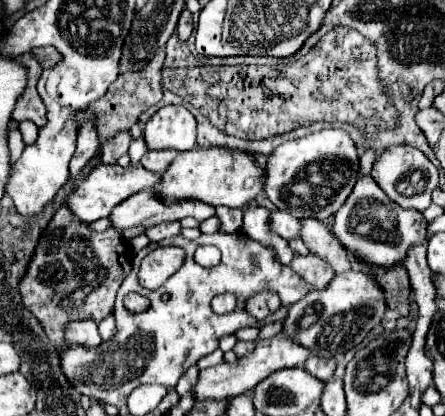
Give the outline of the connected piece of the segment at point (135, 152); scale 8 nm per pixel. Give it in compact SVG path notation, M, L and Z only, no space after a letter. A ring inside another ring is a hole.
M143 138L131 142L131 146L129 146L129 156L131 156L131 162L133 162L133 164L139 164L141 158L145 156L145 152L147 152L147 148L145 148L145 140L143 140Z

